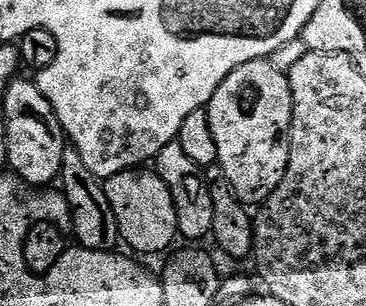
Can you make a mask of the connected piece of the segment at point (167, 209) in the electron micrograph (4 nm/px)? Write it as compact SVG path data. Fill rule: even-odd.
M147 167L126 169L106 178L105 188L109 207L117 215L117 227L124 246L139 253L163 253L177 241L177 211L173 207L173 195L158 173Z

